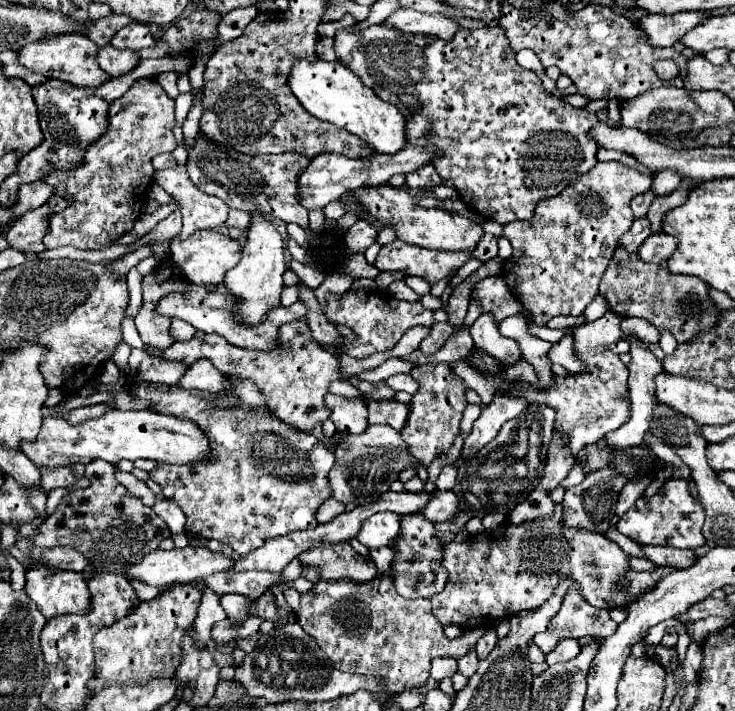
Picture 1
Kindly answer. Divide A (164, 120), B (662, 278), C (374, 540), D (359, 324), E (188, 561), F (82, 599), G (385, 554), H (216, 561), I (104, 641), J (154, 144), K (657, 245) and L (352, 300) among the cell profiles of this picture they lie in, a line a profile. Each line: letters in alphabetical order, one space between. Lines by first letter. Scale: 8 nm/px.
A J
B
C
D L
E H
F
G
I
K

